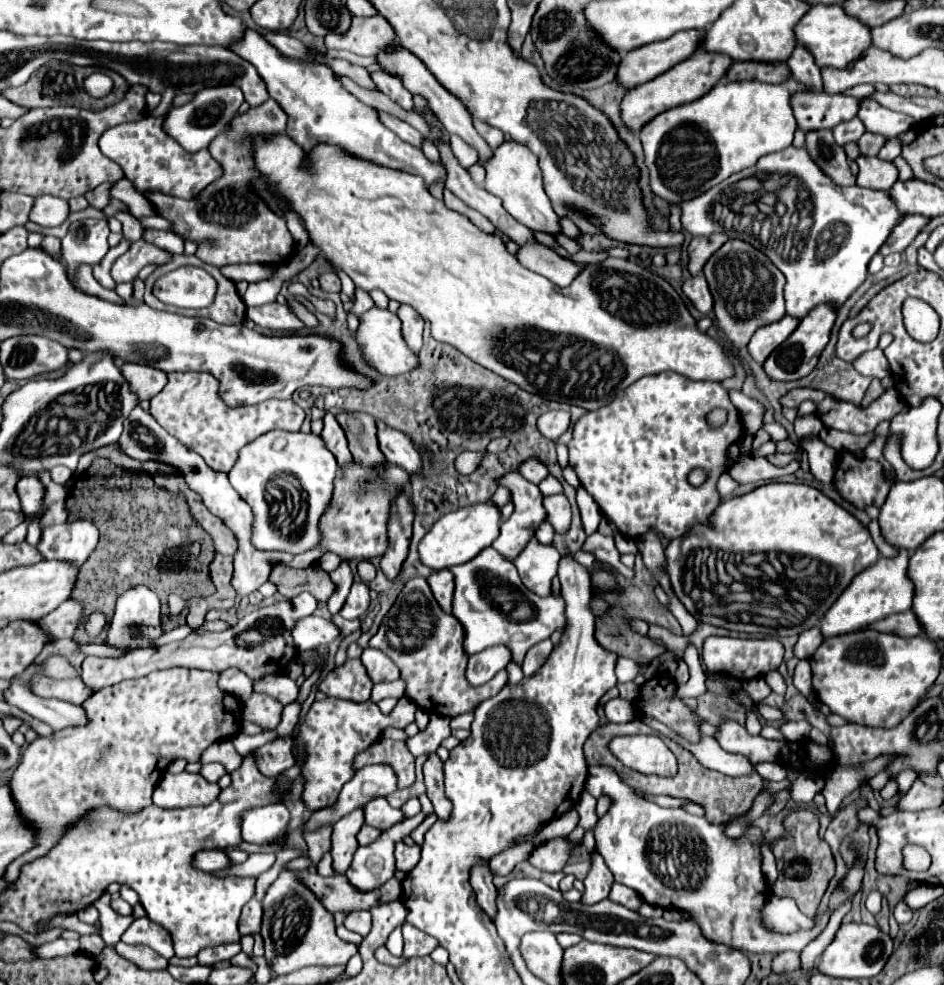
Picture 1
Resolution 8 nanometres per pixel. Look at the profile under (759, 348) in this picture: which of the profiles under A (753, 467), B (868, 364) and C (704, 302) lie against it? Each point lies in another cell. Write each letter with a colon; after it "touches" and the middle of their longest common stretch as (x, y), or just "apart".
A: apart
B: apart
C: apart

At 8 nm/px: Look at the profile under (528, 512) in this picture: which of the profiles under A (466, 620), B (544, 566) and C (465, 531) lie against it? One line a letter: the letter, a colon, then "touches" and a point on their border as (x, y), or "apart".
A: touches (501, 554)
B: touches (524, 547)
C: touches (499, 533)

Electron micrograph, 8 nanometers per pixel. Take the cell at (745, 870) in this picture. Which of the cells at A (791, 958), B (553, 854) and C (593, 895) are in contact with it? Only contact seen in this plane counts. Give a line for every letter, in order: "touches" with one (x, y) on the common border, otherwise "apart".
A: touches (787, 950)
B: apart
C: touches (605, 864)

